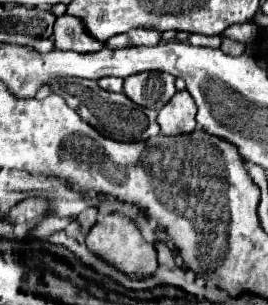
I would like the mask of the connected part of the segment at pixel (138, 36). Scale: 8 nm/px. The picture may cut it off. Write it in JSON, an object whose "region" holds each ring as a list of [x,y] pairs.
{"region":[[[135,28],[129,30],[129,34],[119,34],[119,40],[113,40],[113,46],[109,48],[121,48],[121,46],[157,46],[161,34],[157,30],[145,30]]]}

